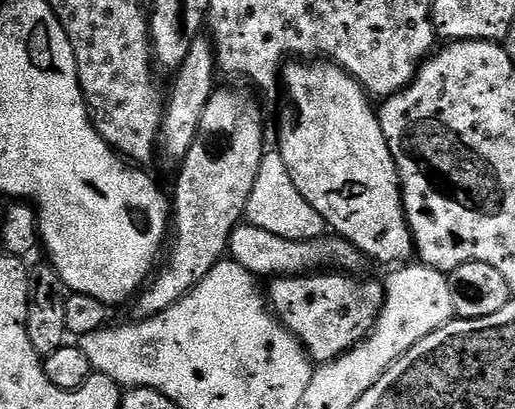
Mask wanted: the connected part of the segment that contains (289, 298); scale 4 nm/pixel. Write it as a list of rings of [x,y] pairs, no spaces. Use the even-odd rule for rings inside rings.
[[[308,273],[306,275],[284,275],[270,280],[271,288],[268,286],[265,291],[266,298],[269,300],[270,310],[283,326],[289,328],[290,331],[299,338],[299,342],[307,348],[308,355],[311,356],[316,364],[332,363],[337,357],[341,357],[349,349],[356,347],[373,329],[373,325],[377,321],[377,317],[383,308],[383,283],[380,282],[380,280],[359,278],[363,277],[355,273]]]

